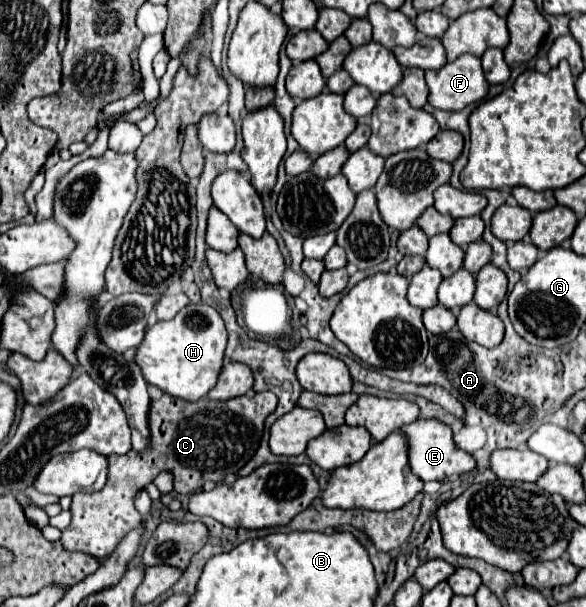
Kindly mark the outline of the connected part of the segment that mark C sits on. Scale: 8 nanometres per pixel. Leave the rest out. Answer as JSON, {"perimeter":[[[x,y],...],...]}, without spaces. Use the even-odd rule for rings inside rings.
{"perimeter":[[[253,392],[245,394],[241,398],[231,398],[227,402],[219,400],[209,400],[201,398],[197,402],[185,402],[175,396],[163,394],[159,400],[151,402],[151,412],[149,412],[149,428],[151,428],[151,448],[145,452],[127,452],[123,456],[111,454],[109,456],[109,480],[101,492],[93,494],[75,494],[71,502],[71,524],[63,530],[61,544],[67,552],[83,552],[93,558],[107,558],[119,540],[133,528],[141,524],[141,516],[133,506],[133,498],[139,490],[143,490],[147,484],[155,480],[159,472],[171,472],[173,474],[173,490],[177,494],[191,494],[197,492],[205,480],[211,482],[223,482],[225,476],[237,474],[257,452],[261,436],[263,436],[263,426],[265,418],[277,408],[277,398],[273,392]]]}

